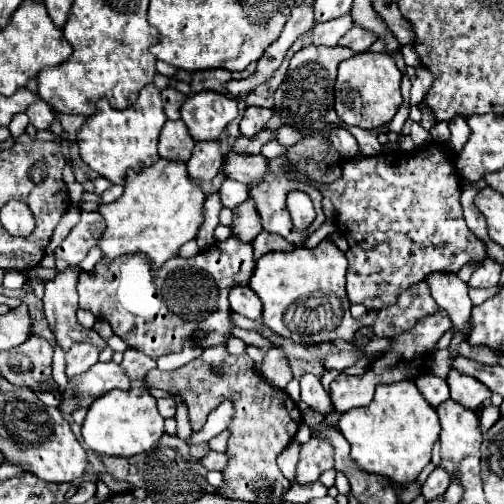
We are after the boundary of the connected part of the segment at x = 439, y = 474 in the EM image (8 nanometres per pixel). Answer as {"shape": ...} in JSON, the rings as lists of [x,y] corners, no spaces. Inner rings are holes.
{"shape":[[[436,467],[426,479],[426,483],[422,487],[422,495],[426,497],[426,501],[432,501],[434,497],[442,495],[448,489],[448,485],[450,485],[450,475],[444,473],[444,469]]]}

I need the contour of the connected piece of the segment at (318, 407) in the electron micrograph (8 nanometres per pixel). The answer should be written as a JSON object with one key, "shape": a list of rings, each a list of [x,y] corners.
{"shape":[[[304,373],[300,377],[300,389],[302,389],[302,401],[304,403],[308,403],[314,411],[318,411],[322,415],[328,415],[330,397],[328,397],[328,393],[322,387],[320,377],[316,377],[312,373]]]}

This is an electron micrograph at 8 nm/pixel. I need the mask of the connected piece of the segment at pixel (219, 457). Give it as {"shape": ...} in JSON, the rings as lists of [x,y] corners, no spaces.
{"shape":[[[210,451],[210,453],[202,459],[202,465],[204,465],[206,469],[222,471],[222,469],[228,465],[228,455],[226,455],[226,453],[216,453],[216,451]]]}

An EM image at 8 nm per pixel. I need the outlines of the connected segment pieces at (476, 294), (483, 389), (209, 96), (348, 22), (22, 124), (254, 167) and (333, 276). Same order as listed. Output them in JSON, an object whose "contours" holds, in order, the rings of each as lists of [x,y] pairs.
{"contours":[[[[498,285],[498,287],[494,287],[493,289],[474,289],[469,287],[469,297],[472,304],[474,306],[478,306],[484,303],[487,299],[496,295],[500,289],[502,289],[500,285]]],[[[452,369],[448,373],[446,381],[450,387],[450,397],[468,409],[482,407],[492,395],[492,391],[484,383],[480,383],[468,375],[462,375],[456,369]]],[[[204,91],[186,97],[180,107],[182,121],[196,141],[218,139],[224,127],[238,115],[240,103],[226,99],[222,93]]],[[[350,15],[336,17],[326,23],[316,23],[312,27],[312,43],[314,45],[336,45],[340,37],[354,25]]],[[[16,113],[16,115],[12,117],[10,125],[8,125],[8,131],[10,131],[14,137],[20,137],[20,135],[24,133],[26,125],[28,125],[28,117],[26,117],[26,113]]],[[[230,151],[226,155],[226,161],[226,175],[244,185],[256,185],[256,181],[260,181],[270,169],[268,159],[262,155],[238,155]]],[[[320,241],[314,249],[298,247],[292,253],[268,253],[258,259],[254,275],[250,279],[250,289],[260,297],[264,305],[262,319],[264,323],[276,333],[286,339],[296,339],[294,343],[322,343],[322,341],[336,341],[346,339],[352,341],[354,333],[360,329],[360,323],[350,315],[350,303],[346,297],[346,267],[348,261],[344,253],[330,241]]]]}

